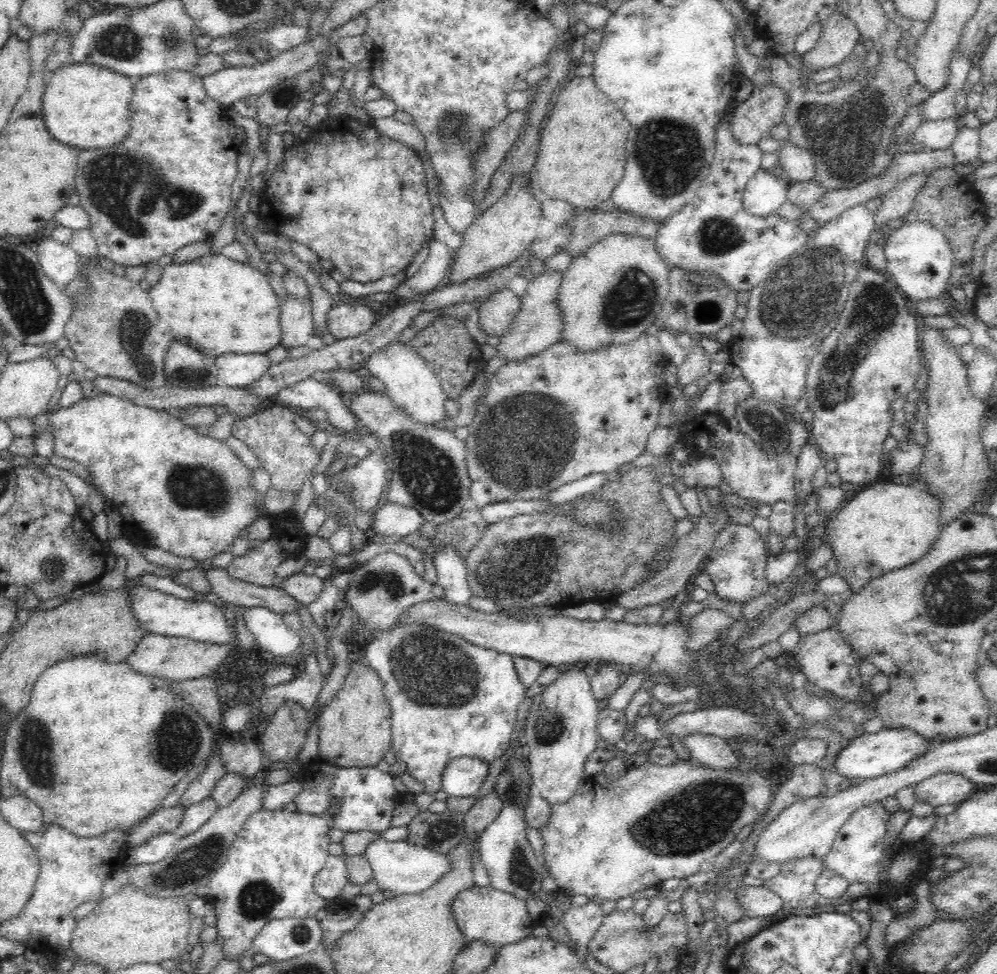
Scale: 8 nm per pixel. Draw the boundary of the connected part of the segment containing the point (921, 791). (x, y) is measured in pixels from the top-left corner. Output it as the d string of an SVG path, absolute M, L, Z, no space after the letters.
M940 773L915 784L915 799L924 800L933 807L963 802L977 786L956 773Z

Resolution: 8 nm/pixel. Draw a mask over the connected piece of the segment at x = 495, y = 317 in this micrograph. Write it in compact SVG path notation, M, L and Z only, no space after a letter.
M513 290L494 291L477 310L478 325L488 336L506 334L521 307L521 298Z

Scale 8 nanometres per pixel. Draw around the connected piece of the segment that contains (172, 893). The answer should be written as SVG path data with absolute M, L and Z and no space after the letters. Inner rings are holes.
M250 784L228 806L220 807L214 816L211 816L193 834L177 839L177 844L167 858L155 864L130 865L122 862L121 867L128 870L130 878L126 886L133 886L146 893L150 898L184 897L185 894L194 893L197 888L208 886L214 874L227 860L229 849L240 834L244 823L258 810L262 810L262 798L268 784Z

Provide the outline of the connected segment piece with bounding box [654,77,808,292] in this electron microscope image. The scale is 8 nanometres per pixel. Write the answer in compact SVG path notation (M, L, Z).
M741 77L738 86L734 88L732 100L724 110L724 116L717 124L715 158L710 166L706 178L696 191L694 198L686 203L676 214L669 216L658 228L654 236L654 243L668 268L680 267L694 273L712 273L714 277L722 279L734 292L750 291L754 286L764 284L768 276L776 268L784 268L791 258L797 257L800 249L807 243L807 233L800 229L799 220L790 221L780 217L777 213L770 216L754 216L746 212L743 207L743 192L747 182L761 170L763 152L757 144L744 145L734 140L731 133L731 118L734 108L752 92L754 82L751 78Z

